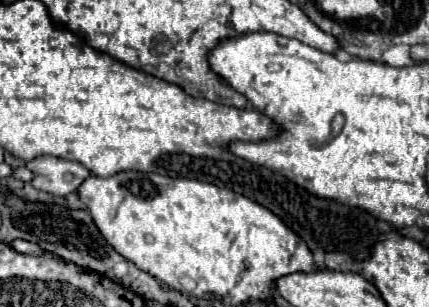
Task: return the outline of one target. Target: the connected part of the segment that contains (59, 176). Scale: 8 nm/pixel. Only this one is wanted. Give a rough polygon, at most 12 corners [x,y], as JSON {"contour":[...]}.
{"contour":[[54,156],[26,162],[32,186],[54,196],[76,192],[90,174]]}

